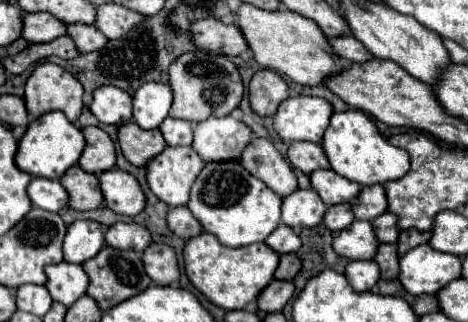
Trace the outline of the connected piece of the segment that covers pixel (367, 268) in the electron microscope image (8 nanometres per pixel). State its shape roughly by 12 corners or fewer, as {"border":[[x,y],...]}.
{"border":[[350,261],[346,277],[356,291],[380,279],[378,263]]}

